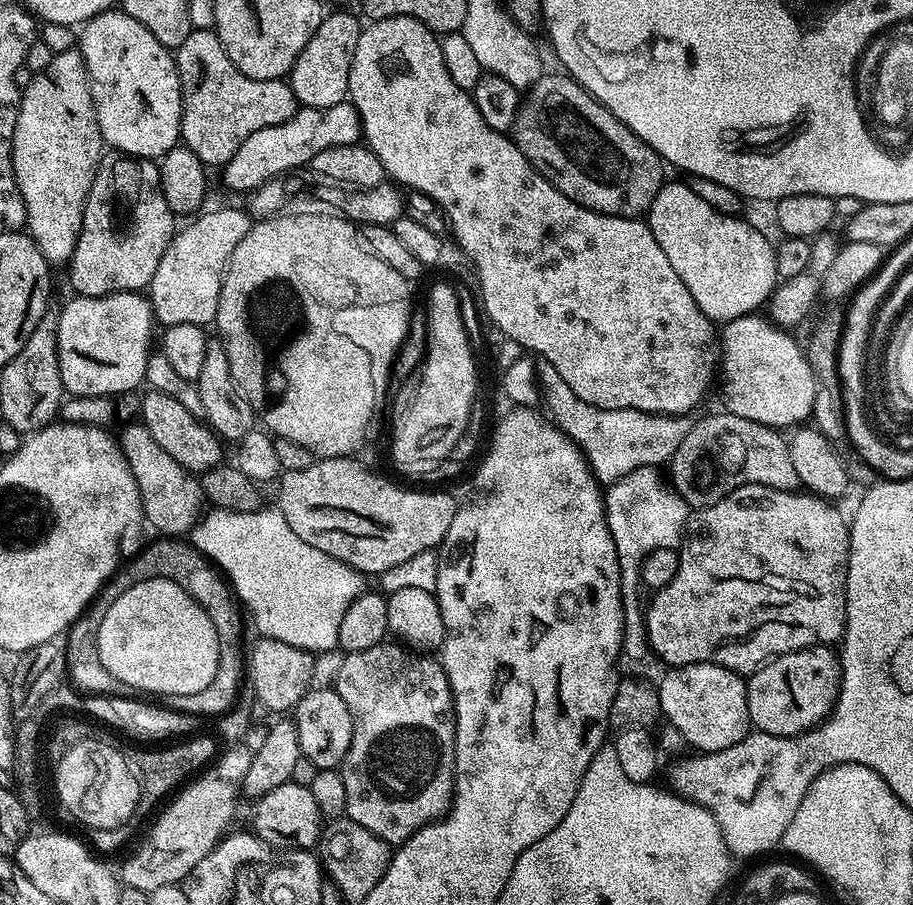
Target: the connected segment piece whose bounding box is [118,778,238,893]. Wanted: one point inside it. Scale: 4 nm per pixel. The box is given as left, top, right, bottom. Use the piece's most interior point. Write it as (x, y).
(197, 820)

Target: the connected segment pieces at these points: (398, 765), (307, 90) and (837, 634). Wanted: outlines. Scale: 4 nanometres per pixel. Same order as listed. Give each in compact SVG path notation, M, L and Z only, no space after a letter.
M385 642L378 646L370 646L370 650L347 653L343 657L345 660L341 662L340 669L336 672L334 687L342 698L342 702L346 702L352 715L350 750L346 754L344 763L338 769L342 782L346 786L347 819L358 822L358 826L366 826L366 830L370 830L370 834L382 838L390 846L399 846L410 839L420 828L426 827L433 820L441 819L452 803L452 793L456 782L456 707L452 701L452 687L448 681L448 675L445 674L444 666L439 659L428 654L417 654L399 643L393 643Z
M329 11L318 30L314 30L314 38L302 46L302 54L298 54L290 73L290 83L293 94L303 107L338 106L348 100L350 62L354 62L354 46L358 46L362 27L361 17L357 16L352 12Z
M743 484L740 488L736 488L730 494L726 494L718 502L714 502L708 508L701 508L689 519L686 535L683 538L683 543L680 544L678 551L680 554L680 565L678 566L678 574L674 574L674 578L670 581L670 586L665 588L655 589L652 601L647 601L646 611L644 614L645 628L648 631L648 647L660 660L665 660L665 665L673 668L681 668L687 664L717 664L723 668L730 669L731 672L739 672L741 674L751 674L757 668L765 665L770 660L775 660L778 656L784 656L787 652L801 652L803 648L815 648L817 646L832 646L844 639L844 624L846 618L846 574L848 573L848 538L850 535L850 524L844 516L835 508L835 503L829 502L827 499L814 496L804 490L795 492L783 492L782 490L774 490L770 486L762 486L761 484Z

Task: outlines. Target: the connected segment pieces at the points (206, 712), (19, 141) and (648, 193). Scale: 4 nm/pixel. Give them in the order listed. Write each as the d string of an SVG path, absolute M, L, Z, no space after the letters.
M188 546L186 548L172 548L172 552L184 552L184 556L188 556L188 580L184 580L182 590L186 590L186 594L190 594L190 598L194 598L194 602L198 602L198 606L202 606L202 610L206 610L206 615L210 617L210 622L214 622L214 634L218 634L218 642L220 643L220 657L218 658L218 670L214 674L210 686L206 686L206 690L198 690L198 694L190 694L189 696L167 697L166 704L169 708L173 708L174 711L189 712L190 715L199 718L205 718L205 716L219 718L223 716L233 704L235 704L236 697L240 695L240 689L246 680L244 620L240 617L240 612L242 614L242 608L227 579L225 579L220 569L215 567L207 556L203 556L203 554L201 554L201 552L196 548L193 552L188 552Z
M76 48L53 55L50 66L36 73L34 82L23 89L20 97L20 114L12 139L12 161L20 193L28 211L26 221L30 233L49 265L56 266L71 261L72 251L78 242L78 234L84 217L86 198L96 177L100 159L106 154L104 135L100 133L94 110L92 82L88 79L84 55Z
M545 74L538 83L527 89L520 101L520 109L510 133L518 150L543 176L566 198L578 202L584 208L600 212L604 216L640 218L647 213L658 190L664 187L666 165L660 156L634 130L624 125L606 106L602 106L579 82L567 74Z

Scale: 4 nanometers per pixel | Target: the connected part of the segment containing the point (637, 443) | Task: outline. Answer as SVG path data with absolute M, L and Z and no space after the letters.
M539 359L536 363L536 378L539 395L544 400L549 417L553 424L564 435L571 438L576 447L584 454L589 468L597 481L604 486L609 486L621 480L640 467L659 467L669 463L675 450L682 444L686 435L693 426L693 419L688 416L662 416L659 413L636 411L633 408L602 408L593 403L585 402L578 398L578 394L571 390L563 381L561 374L555 370L550 362Z

